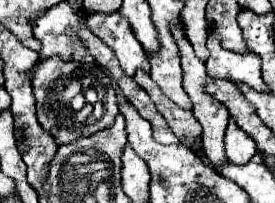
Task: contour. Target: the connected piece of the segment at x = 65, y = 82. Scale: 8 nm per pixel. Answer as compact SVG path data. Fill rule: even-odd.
M57 55L41 59L33 73L33 93L37 99L37 117L43 129L49 129L57 145L71 143L85 135L93 135L109 125L113 125L115 115L119 113L115 89L109 75L95 63L73 63L63 61ZM75 95L85 99L81 109L73 109Z

